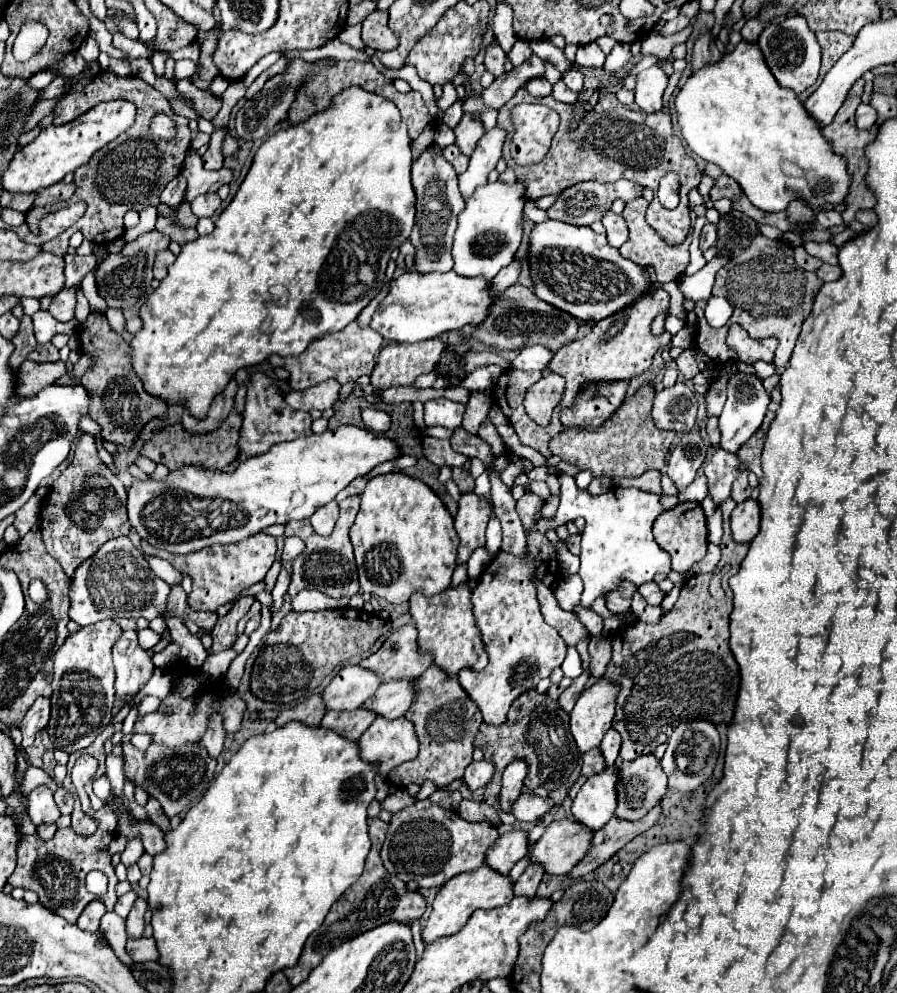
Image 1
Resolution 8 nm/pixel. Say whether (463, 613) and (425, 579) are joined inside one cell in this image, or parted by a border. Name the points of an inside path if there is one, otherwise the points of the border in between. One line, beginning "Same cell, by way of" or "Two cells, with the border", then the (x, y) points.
Two cells, with the border (409, 602), (418, 590), (423, 590), (425, 595), (431, 596), (442, 593), (451, 586)

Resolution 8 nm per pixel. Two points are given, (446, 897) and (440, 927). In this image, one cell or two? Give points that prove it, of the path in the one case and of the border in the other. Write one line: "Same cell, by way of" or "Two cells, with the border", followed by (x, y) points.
Same cell, by way of (445, 912)

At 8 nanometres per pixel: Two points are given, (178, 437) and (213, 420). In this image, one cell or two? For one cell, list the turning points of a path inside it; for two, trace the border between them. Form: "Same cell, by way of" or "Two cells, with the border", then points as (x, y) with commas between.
Two cells, with the border (181, 423), (190, 432), (214, 431), (223, 424), (223, 421), (226, 421), (229, 413), (235, 408)

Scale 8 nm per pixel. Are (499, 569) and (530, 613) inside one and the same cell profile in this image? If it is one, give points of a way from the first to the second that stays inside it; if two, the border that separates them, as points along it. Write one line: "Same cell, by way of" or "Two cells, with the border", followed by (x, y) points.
Same cell, by way of (517, 592)

